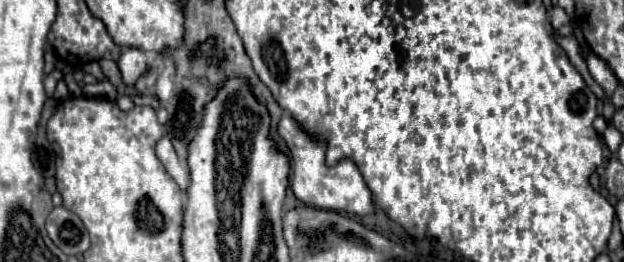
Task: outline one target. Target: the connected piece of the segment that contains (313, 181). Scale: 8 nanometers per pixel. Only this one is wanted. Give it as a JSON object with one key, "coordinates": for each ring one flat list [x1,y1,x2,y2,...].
{"coordinates":[[288,112,282,114,278,122,278,134,290,148,290,160,292,160,292,192,294,196,308,204,322,210,336,210,346,212,350,216,366,216,374,210,372,194,368,186,362,180,362,174,358,172,356,164,352,160,342,160,336,166,326,166,324,152,326,146,322,142,312,140,294,120]]}

